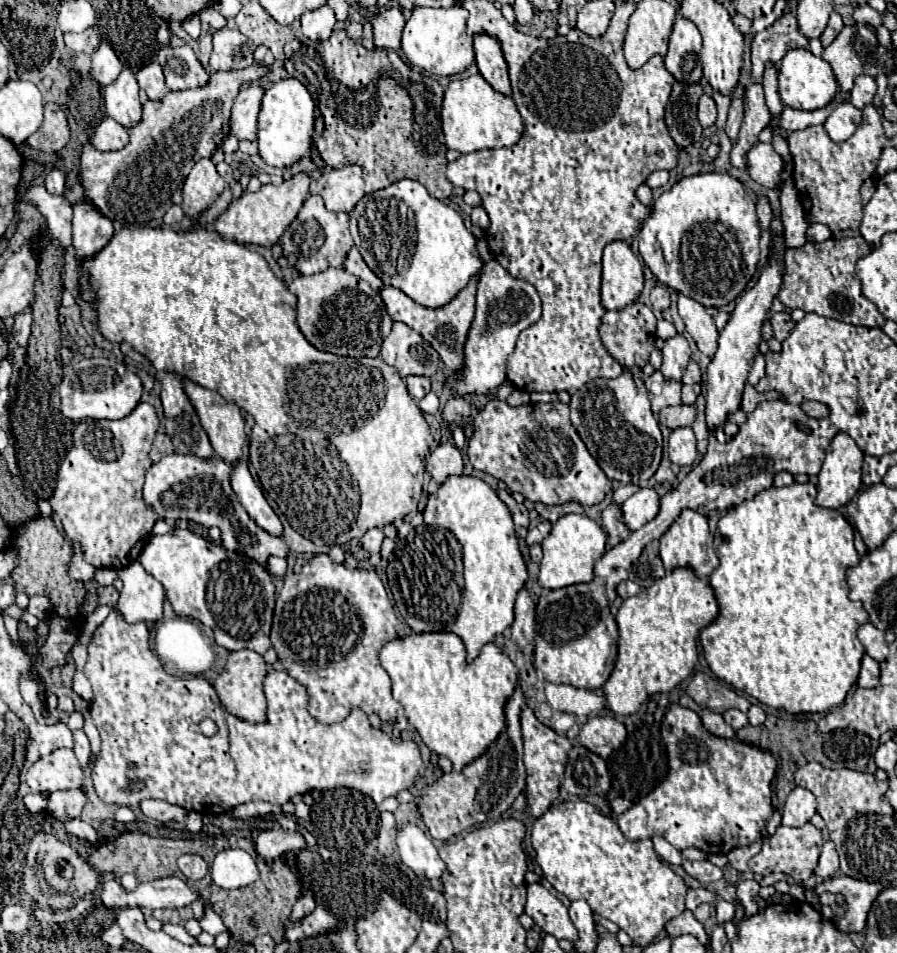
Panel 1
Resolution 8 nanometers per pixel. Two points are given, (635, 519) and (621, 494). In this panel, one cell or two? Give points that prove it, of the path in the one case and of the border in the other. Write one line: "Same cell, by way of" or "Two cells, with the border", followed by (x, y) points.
Two cells, with the border (621, 504), (625, 503), (632, 495), (634, 495), (634, 493), (637, 493), (640, 487)

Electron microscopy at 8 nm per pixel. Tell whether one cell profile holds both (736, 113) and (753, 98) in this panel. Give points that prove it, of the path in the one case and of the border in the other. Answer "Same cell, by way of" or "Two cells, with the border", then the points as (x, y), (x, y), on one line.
Two cells, with the border (733, 144), (738, 140), (739, 128), (741, 127), (744, 118), (743, 95)

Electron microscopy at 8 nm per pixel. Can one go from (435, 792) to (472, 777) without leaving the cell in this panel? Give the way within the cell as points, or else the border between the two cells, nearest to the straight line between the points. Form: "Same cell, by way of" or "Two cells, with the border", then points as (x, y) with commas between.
Same cell, by way of (455, 789)

